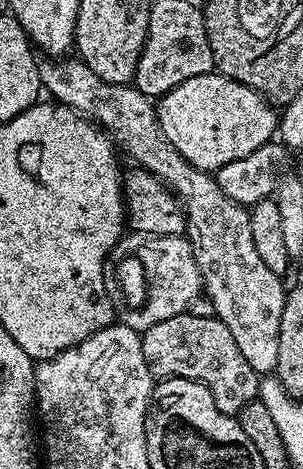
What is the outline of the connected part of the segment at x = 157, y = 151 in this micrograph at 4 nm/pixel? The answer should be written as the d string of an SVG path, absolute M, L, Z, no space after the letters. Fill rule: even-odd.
M46 58L39 63L38 73L42 79L43 89L51 92L53 99L66 108L71 108L79 116L86 117L87 120L94 121L123 153L127 152L135 161L137 167L150 172L158 180L162 180L166 187L177 196L182 204L182 209L186 212L185 237L189 240L196 266L202 275L202 287L204 296L212 302L215 307L215 317L228 328L236 340L240 352L252 370L259 374L270 374L275 371L277 359L279 357L279 335L280 318L284 311L287 285L283 277L276 275L272 270L268 270L256 246L252 242L252 226L250 225L249 211L243 205L232 202L218 185L217 179L211 173L200 170L188 162L180 150L166 138L162 131L158 129L158 111L156 104L151 97L144 95L133 83L113 84L104 82L104 78L99 78L95 72L88 70L88 66L80 58Z

